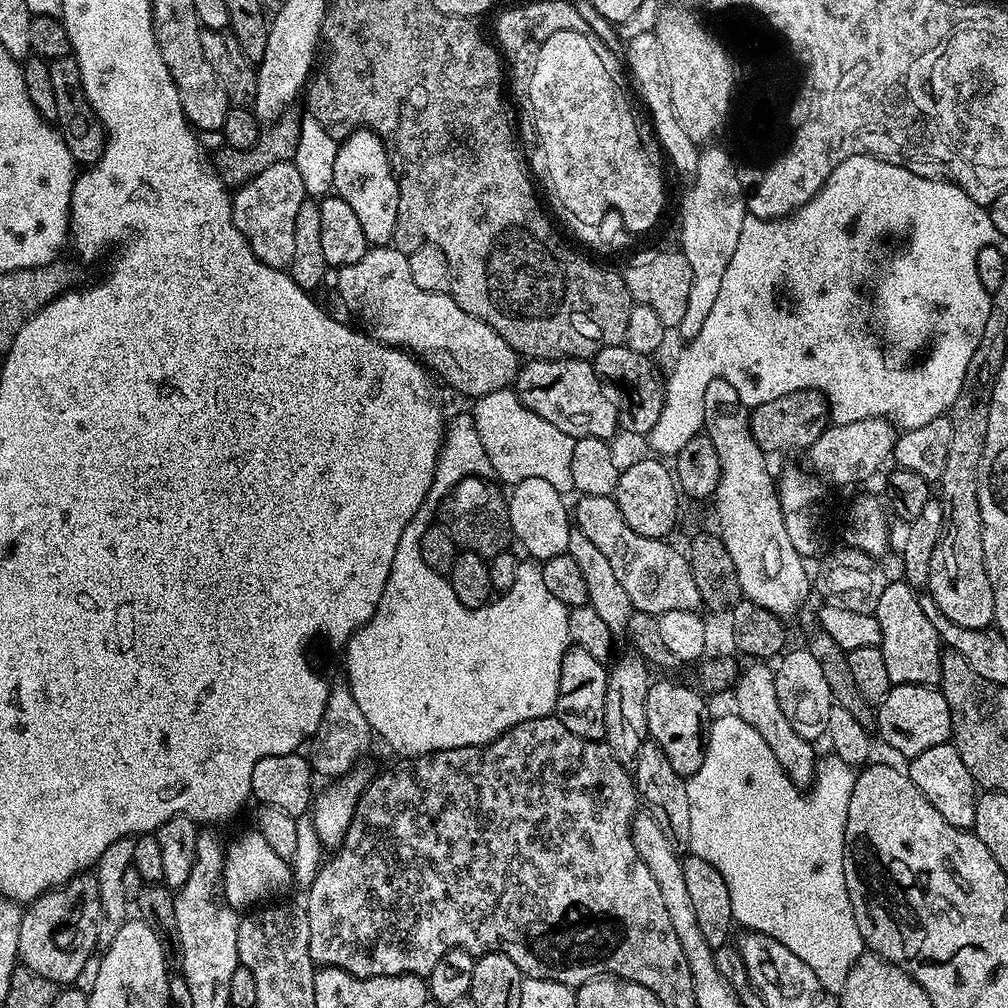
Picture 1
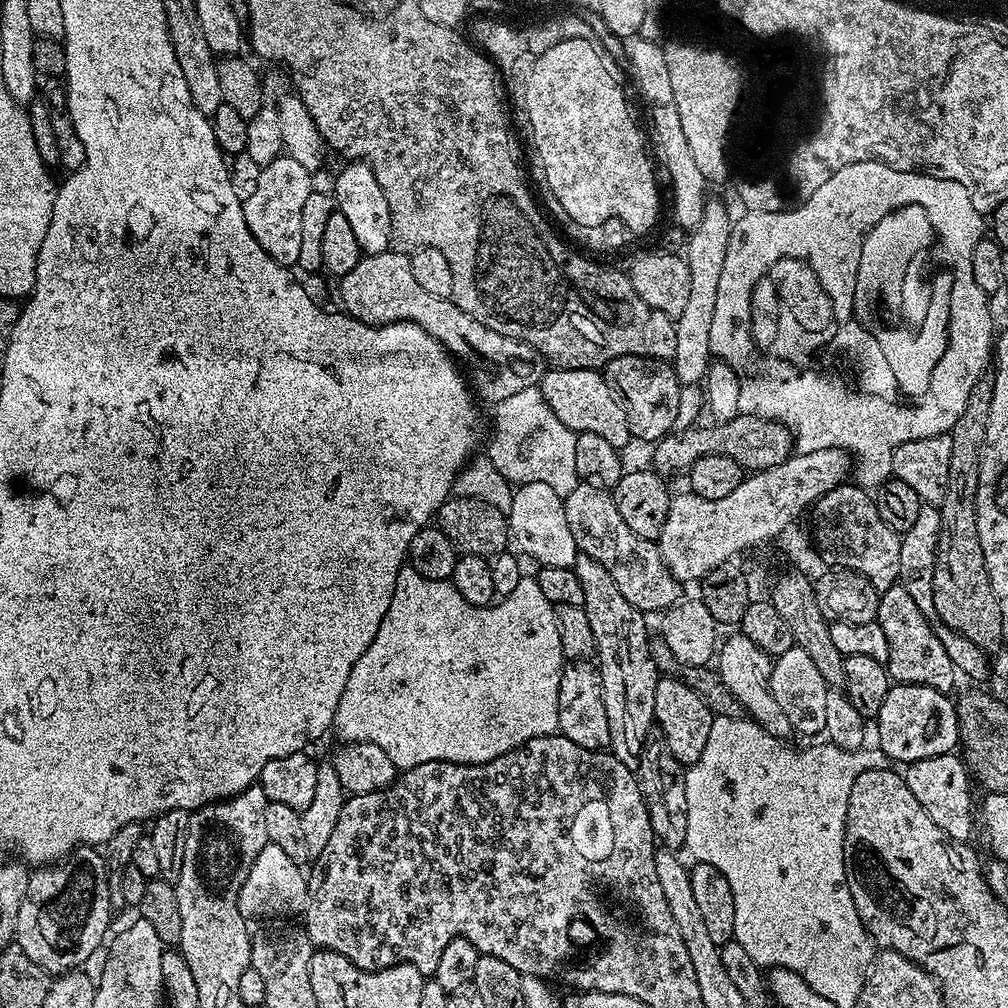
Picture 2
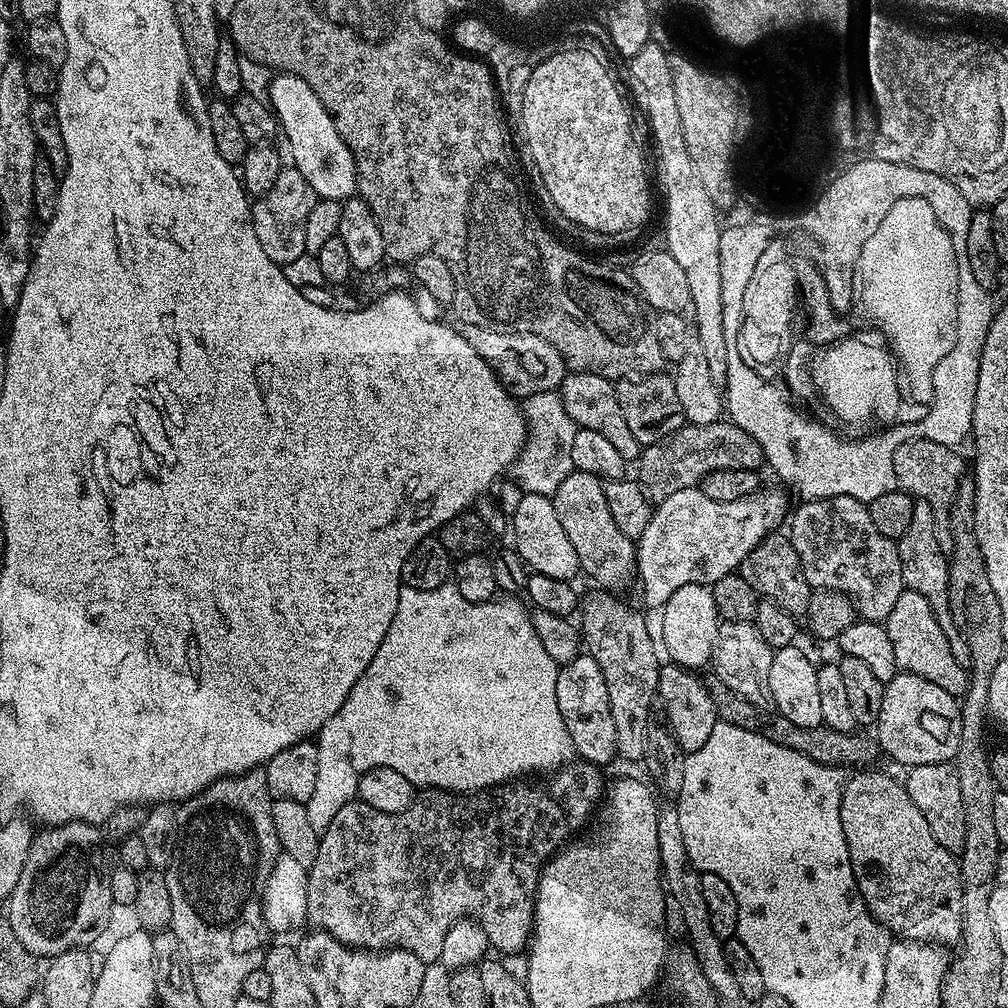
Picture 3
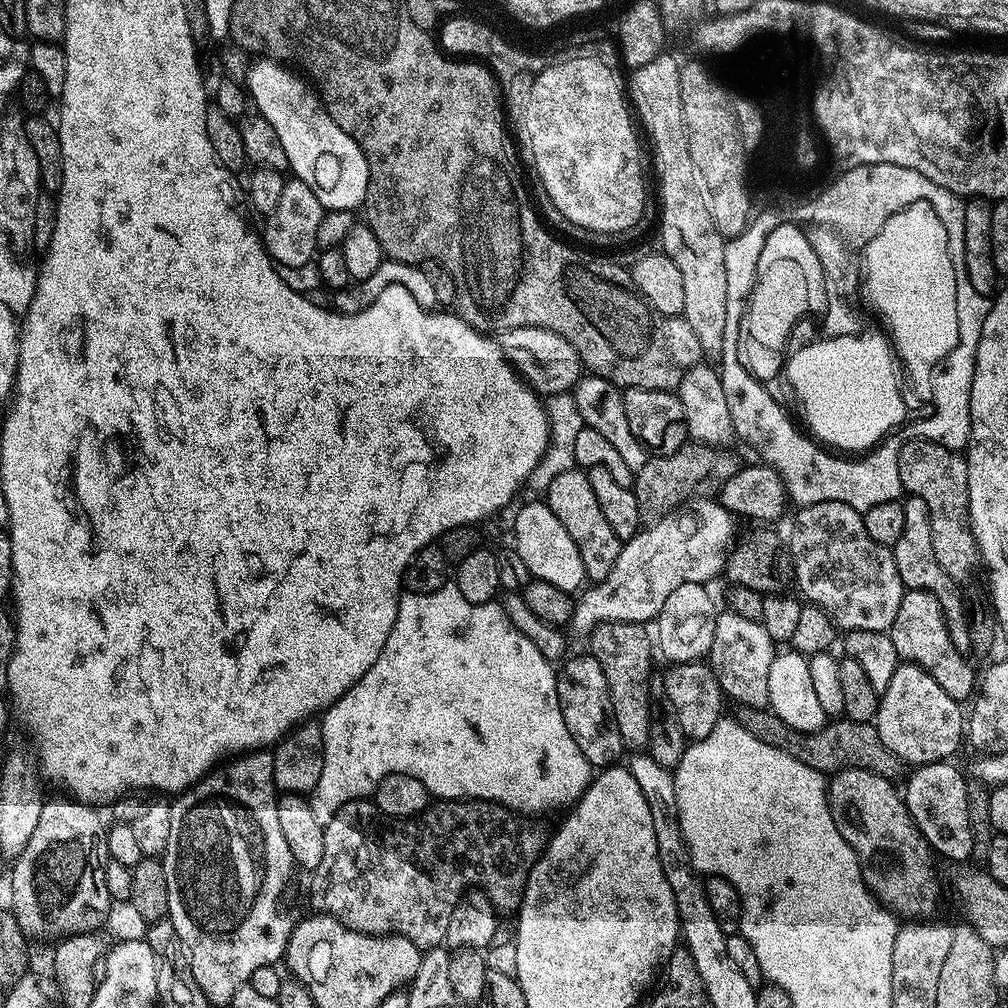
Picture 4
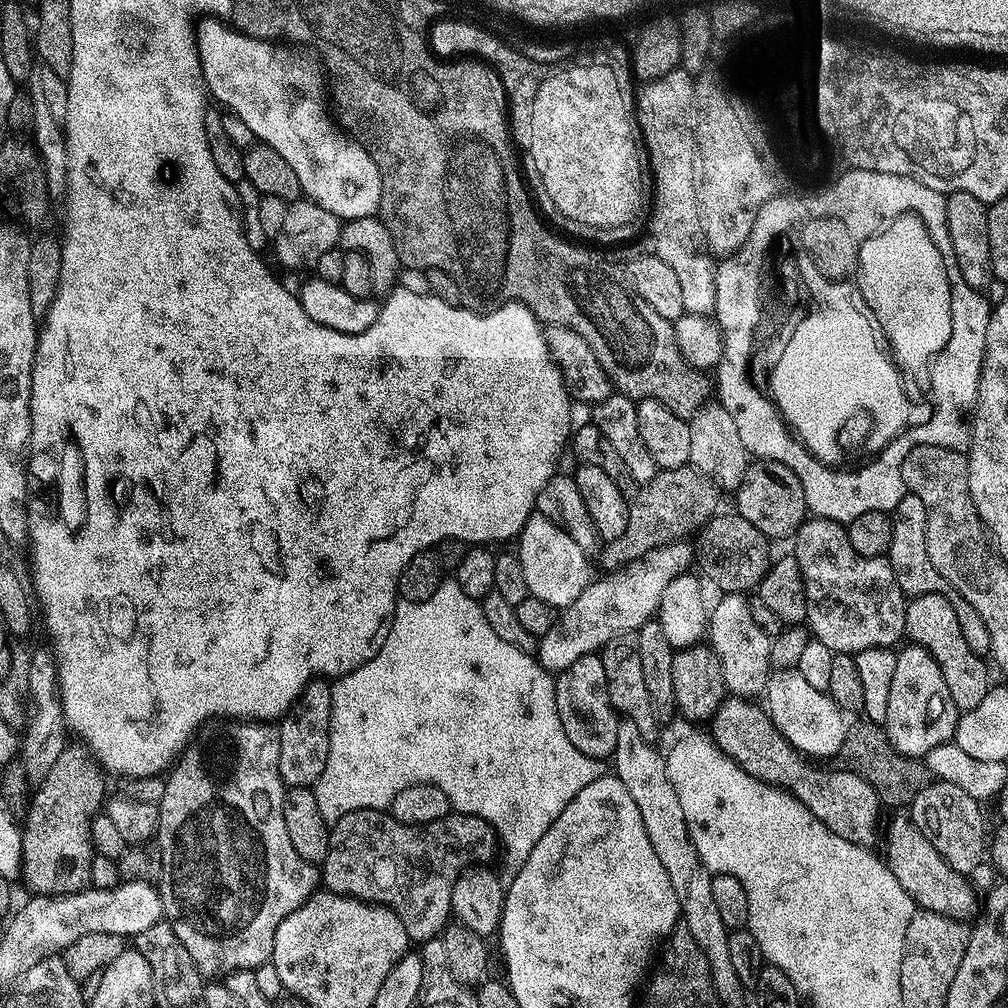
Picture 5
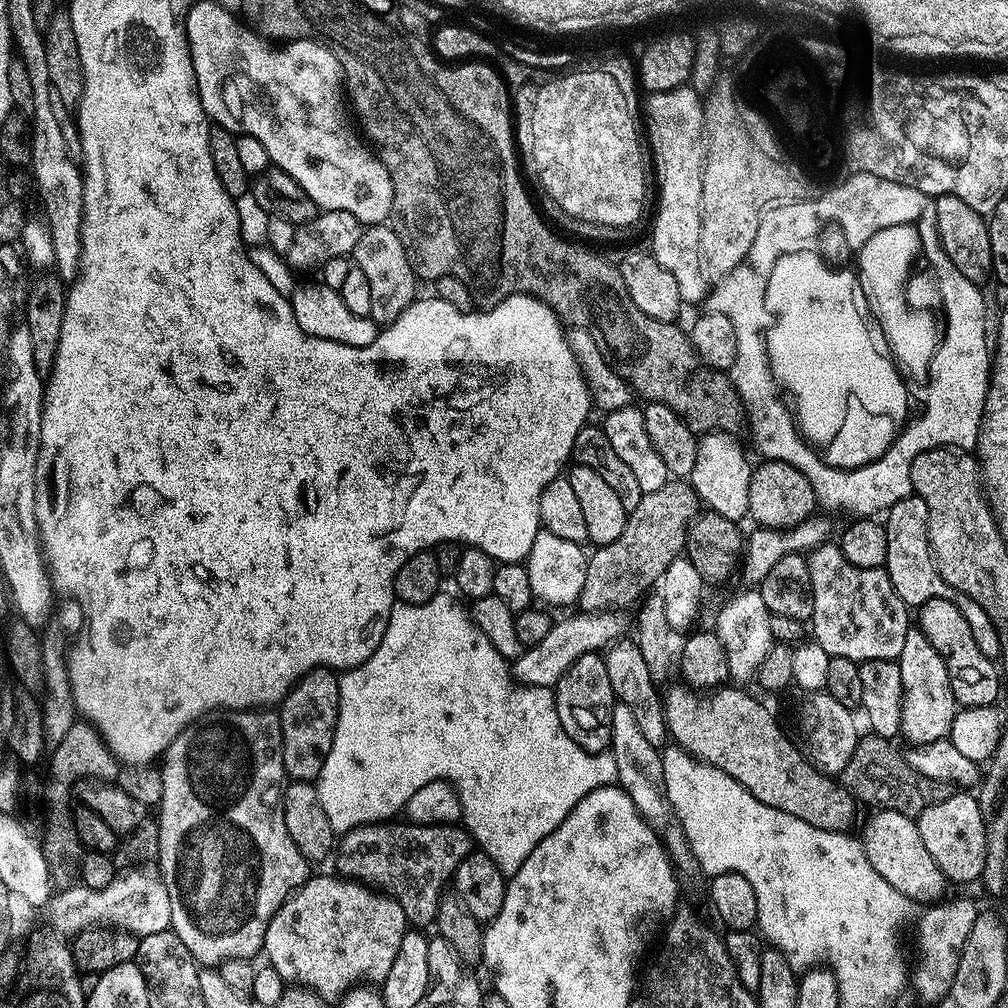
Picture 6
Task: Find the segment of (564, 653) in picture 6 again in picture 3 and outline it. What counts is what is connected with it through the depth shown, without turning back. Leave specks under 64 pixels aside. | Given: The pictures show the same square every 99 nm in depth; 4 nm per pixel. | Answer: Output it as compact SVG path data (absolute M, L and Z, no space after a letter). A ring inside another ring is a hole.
M764 486L751 492L746 498L738 498L734 502L714 502L710 498L706 498L706 494L700 491L699 487L674 490L674 494L663 497L655 505L650 522L636 544L635 575L638 580L640 576L640 592L644 595L645 604L643 607L659 610L664 607L670 594L674 594L674 590L678 590L678 586L690 586L691 584L711 586L717 584L722 578L733 575L746 558L746 554L758 542L773 535L779 529L776 527L783 520L785 523L790 512L790 504L788 508L788 500L784 497L783 492L785 489L780 488Z

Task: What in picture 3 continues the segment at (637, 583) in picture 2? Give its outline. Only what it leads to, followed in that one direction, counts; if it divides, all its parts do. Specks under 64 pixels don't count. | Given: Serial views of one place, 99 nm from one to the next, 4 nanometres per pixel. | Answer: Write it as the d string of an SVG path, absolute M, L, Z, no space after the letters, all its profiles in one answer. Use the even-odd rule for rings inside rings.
M573 470L564 478L555 493L551 495L554 510L558 510L558 522L578 554L580 571L593 580L593 585L604 590L616 590L619 584L633 579L636 570L636 544L622 530L618 530L606 506L606 494L600 477Z

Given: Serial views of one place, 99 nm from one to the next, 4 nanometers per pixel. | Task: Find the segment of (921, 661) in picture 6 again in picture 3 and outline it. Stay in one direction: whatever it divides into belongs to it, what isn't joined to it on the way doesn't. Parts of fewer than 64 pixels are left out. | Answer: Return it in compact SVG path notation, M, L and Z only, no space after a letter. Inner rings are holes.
M897 671L895 678L885 683L874 736L883 755L885 752L893 756L908 768L955 761L962 738L960 704L957 697L946 694L942 686L926 682L926 678L918 678L918 674Z

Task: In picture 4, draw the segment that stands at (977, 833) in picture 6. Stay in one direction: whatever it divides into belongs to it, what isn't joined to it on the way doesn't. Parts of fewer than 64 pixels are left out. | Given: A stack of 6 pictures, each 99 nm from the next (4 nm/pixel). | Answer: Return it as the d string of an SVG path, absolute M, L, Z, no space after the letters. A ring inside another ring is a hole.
M952 762L922 764L911 769L908 785L902 788L904 804L913 822L924 837L924 843L948 860L968 860L978 848L972 835L970 810L968 809L969 781L952 765ZM912 772L912 777L911 776ZM968 783L968 784L967 784Z

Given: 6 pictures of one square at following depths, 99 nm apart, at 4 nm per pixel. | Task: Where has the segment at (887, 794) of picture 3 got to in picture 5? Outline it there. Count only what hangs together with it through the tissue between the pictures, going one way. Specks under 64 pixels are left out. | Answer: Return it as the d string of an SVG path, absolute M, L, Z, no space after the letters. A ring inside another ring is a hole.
M748 698L725 699L716 711L715 716L712 717L710 727L712 727L710 729L712 739L736 764L742 766L750 775L759 780L781 786L791 792L792 795L797 796L814 814L814 818L818 818L831 832L838 834L838 838L846 838L850 842L865 846L872 846L872 843L875 842L876 827L880 824L882 805L880 795L876 793L874 786L870 786L870 782L866 778L847 770L831 772L828 768L811 768L808 765L811 763L801 753L797 752L795 746L776 729L767 711L761 705L759 708L756 702Z

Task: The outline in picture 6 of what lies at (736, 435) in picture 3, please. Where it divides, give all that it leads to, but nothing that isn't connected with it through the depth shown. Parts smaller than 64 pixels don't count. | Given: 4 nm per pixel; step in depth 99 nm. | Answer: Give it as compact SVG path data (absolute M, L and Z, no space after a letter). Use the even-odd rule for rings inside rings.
M680 478L669 479L666 486L659 490L643 493L634 506L634 510L628 513L626 530L618 534L618 538L609 544L599 545L596 553L588 556L588 569L586 570L586 582L578 601L579 607L586 612L601 612L603 610L622 610L626 604L633 604L641 599L642 594L647 593L664 575L664 571L685 551L688 542L688 529L692 521L701 511L700 497L693 490L691 483Z

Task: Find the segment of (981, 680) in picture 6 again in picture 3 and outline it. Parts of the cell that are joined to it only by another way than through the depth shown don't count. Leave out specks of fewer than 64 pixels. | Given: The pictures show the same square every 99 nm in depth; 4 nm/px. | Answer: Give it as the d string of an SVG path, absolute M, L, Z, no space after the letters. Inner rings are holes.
M905 588L902 594L898 594L898 602L894 602L894 610L890 610L883 626L890 634L899 671L918 674L918 678L926 678L926 682L942 686L946 694L957 698L963 697L968 691L969 669L960 664L958 658L954 658L954 650L950 650L948 632L938 626L938 618L934 618L934 610L930 610L930 602L926 602L922 594Z

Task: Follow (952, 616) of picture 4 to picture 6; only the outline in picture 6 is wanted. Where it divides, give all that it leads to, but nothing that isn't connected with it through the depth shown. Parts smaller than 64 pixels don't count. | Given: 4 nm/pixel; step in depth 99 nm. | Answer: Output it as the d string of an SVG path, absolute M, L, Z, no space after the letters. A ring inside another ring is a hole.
M915 494L894 502L894 506L889 508L886 513L883 526L886 530L884 568L898 598L902 598L902 602L912 610L919 609L920 605L930 602L934 598L946 598L946 602L958 606L962 618L966 618L966 622L970 626L970 634L974 634L974 642L978 642L978 650L982 650L982 654L986 654L986 658L999 661L1001 659L1000 639L994 622L990 622L990 614L986 614L986 610L982 610L982 606L978 606L978 602L974 602L974 598L962 594L962 590L954 590L954 586L946 583L942 574L938 574L936 563L932 561L932 551L928 545L926 502L922 502L922 498Z

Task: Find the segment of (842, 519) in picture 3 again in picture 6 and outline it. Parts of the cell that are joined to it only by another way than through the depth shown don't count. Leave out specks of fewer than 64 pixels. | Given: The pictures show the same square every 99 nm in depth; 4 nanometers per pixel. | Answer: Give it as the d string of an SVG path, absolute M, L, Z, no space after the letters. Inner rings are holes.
M825 542L807 553L814 610L810 636L828 656L862 660L899 661L910 627L908 605L898 598L884 568L854 566L845 558L839 543Z

